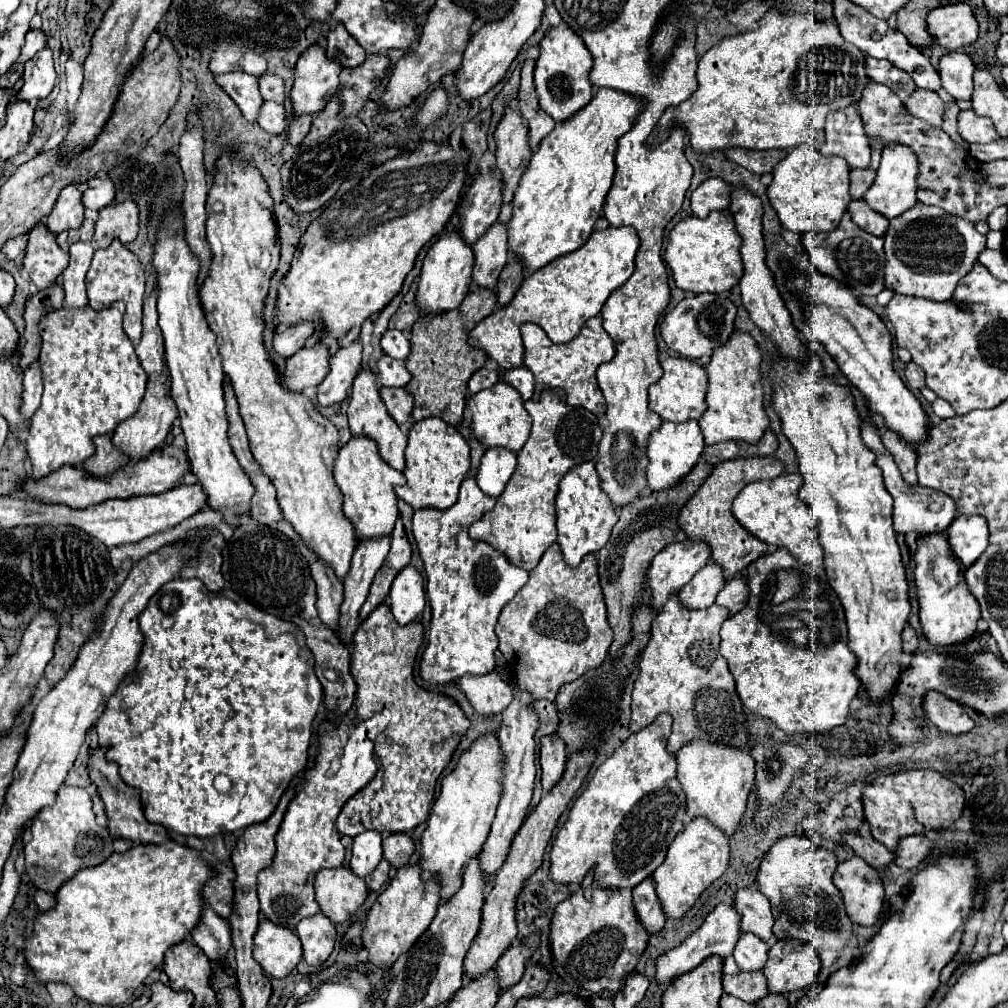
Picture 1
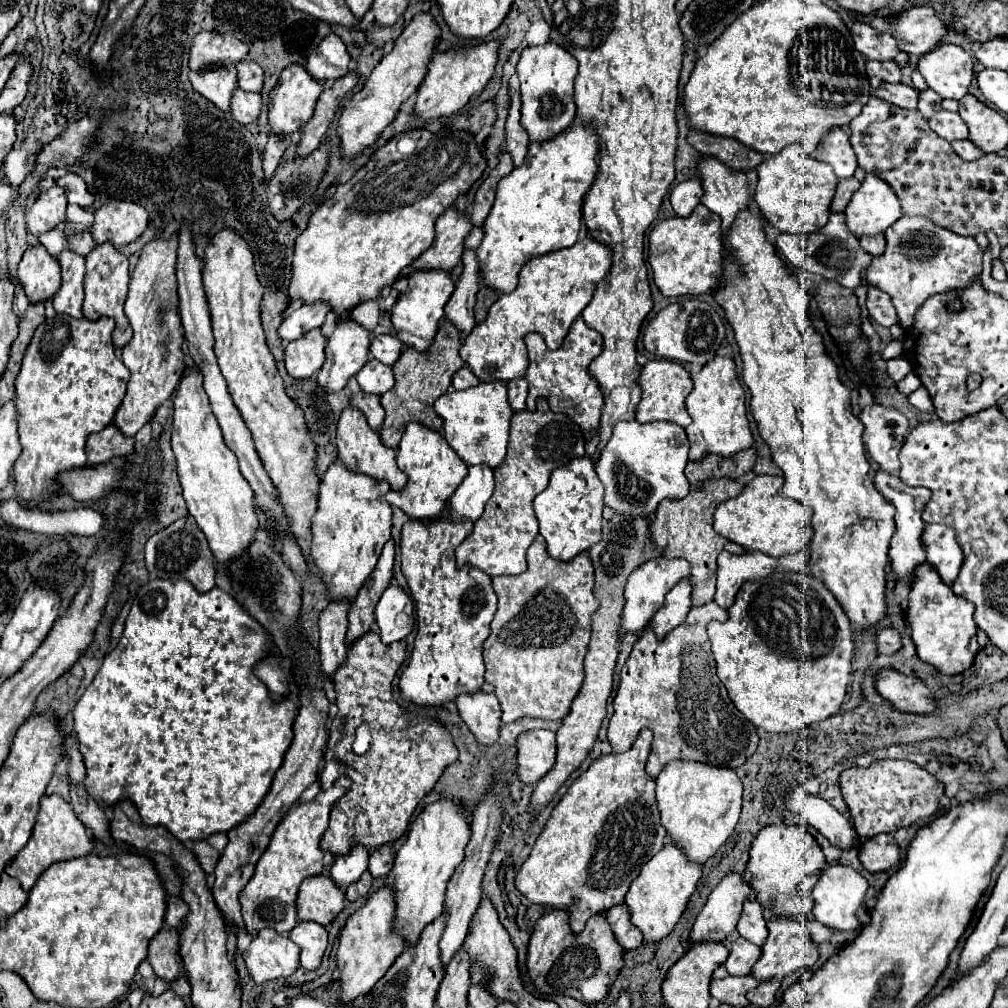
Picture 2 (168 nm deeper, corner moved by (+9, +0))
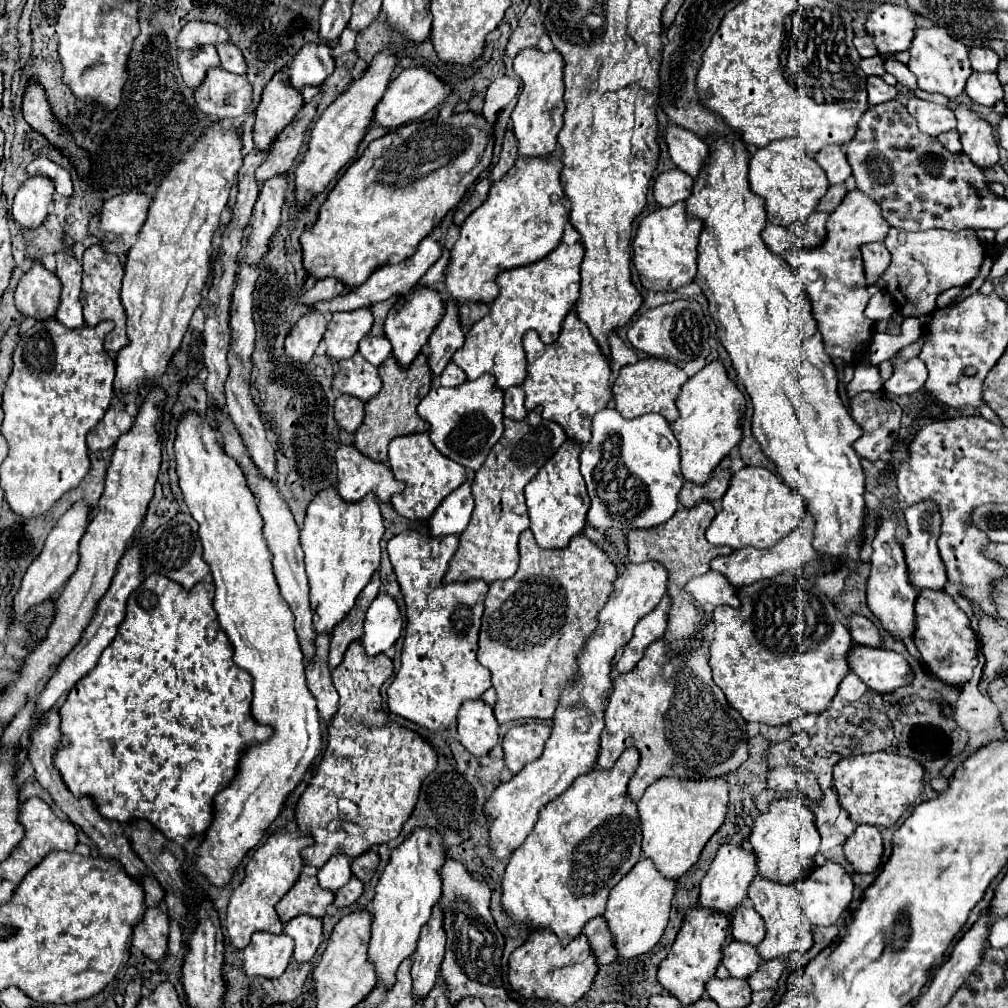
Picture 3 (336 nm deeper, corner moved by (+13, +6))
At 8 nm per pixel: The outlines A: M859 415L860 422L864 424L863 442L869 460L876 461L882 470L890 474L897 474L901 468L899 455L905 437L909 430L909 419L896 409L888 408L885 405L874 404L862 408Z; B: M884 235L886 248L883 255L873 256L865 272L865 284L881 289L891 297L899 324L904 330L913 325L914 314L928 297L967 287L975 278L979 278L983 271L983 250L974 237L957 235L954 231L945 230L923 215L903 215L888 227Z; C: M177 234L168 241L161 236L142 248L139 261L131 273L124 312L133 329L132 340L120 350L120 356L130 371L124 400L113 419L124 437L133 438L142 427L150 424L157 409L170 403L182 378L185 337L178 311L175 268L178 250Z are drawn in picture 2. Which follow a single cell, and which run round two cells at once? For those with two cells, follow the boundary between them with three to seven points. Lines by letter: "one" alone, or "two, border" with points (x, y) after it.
A: one
B: one
C: one

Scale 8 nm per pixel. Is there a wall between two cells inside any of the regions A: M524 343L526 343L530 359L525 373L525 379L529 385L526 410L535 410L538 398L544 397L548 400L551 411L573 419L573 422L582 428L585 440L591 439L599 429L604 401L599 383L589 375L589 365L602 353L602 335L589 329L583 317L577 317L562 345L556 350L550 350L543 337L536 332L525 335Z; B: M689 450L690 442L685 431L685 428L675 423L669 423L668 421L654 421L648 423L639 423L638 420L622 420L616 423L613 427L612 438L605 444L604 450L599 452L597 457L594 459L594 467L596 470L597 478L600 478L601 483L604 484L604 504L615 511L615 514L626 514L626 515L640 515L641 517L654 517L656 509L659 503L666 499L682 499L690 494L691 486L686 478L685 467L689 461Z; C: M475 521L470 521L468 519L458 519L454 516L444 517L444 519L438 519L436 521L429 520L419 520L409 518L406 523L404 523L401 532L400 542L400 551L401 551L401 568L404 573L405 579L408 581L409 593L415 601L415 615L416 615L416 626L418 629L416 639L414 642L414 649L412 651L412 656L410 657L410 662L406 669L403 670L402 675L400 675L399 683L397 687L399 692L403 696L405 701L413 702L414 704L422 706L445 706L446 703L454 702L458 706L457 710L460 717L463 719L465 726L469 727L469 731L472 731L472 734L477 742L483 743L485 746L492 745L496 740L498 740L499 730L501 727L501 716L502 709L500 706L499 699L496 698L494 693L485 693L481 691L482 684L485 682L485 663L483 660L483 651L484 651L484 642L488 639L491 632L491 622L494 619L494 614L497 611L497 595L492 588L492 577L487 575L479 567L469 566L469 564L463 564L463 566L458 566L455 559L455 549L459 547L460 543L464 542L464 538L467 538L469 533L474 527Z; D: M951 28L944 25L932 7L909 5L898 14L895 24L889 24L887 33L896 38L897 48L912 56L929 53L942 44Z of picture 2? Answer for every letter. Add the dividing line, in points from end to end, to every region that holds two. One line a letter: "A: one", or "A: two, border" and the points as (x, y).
A: one
B: one
C: two, border (480, 691), (475, 690), (471, 693), (461, 693), (454, 700)
D: one

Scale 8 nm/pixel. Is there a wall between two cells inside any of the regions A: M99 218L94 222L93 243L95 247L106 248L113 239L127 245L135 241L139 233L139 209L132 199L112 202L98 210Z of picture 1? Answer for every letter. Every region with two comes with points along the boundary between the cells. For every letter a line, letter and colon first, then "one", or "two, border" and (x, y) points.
A: one

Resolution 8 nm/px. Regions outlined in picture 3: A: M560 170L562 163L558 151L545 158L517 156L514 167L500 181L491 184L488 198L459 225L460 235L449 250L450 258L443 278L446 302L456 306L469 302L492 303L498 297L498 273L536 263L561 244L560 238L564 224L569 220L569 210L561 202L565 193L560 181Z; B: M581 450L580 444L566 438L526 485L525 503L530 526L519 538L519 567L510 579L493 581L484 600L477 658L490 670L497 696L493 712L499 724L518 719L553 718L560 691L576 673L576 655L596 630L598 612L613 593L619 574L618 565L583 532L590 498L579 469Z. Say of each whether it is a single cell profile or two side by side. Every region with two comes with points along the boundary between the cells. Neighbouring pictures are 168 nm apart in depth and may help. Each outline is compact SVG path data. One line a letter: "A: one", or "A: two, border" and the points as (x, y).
A: one
B: two, border (529, 528), (534, 540), (542, 548), (563, 548), (577, 533), (582, 532)

